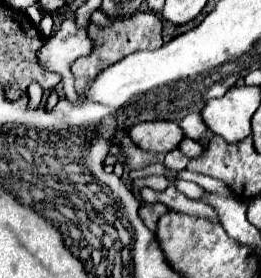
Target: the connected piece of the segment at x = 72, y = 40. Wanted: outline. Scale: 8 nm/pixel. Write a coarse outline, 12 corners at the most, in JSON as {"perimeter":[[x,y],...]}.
{"perimeter":[[74,17],[44,39],[38,63],[62,77],[64,95],[78,103],[70,65],[92,51]]}

